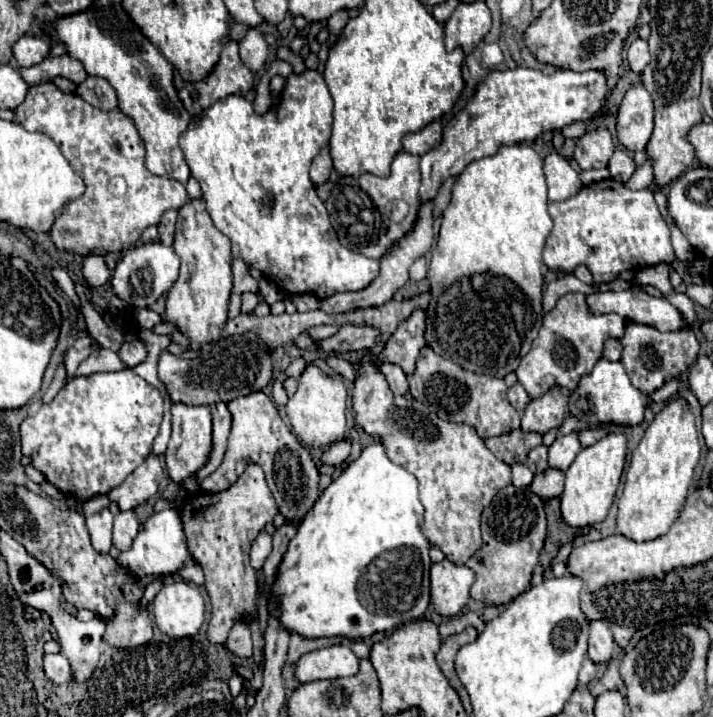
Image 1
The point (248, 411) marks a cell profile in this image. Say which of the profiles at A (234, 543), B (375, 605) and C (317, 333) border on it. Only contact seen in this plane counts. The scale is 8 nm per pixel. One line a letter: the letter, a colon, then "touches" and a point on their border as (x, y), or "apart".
A: touches (240, 476)
B: touches (310, 508)
C: apart

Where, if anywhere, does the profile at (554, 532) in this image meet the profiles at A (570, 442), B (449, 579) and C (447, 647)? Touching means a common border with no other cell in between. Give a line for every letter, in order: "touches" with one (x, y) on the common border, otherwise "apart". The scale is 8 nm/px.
A: apart
B: apart
C: apart

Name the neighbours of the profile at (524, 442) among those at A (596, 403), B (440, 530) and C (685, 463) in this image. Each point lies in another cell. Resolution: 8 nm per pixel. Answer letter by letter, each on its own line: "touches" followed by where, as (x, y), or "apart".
A: apart
B: touches (495, 455)
C: apart

